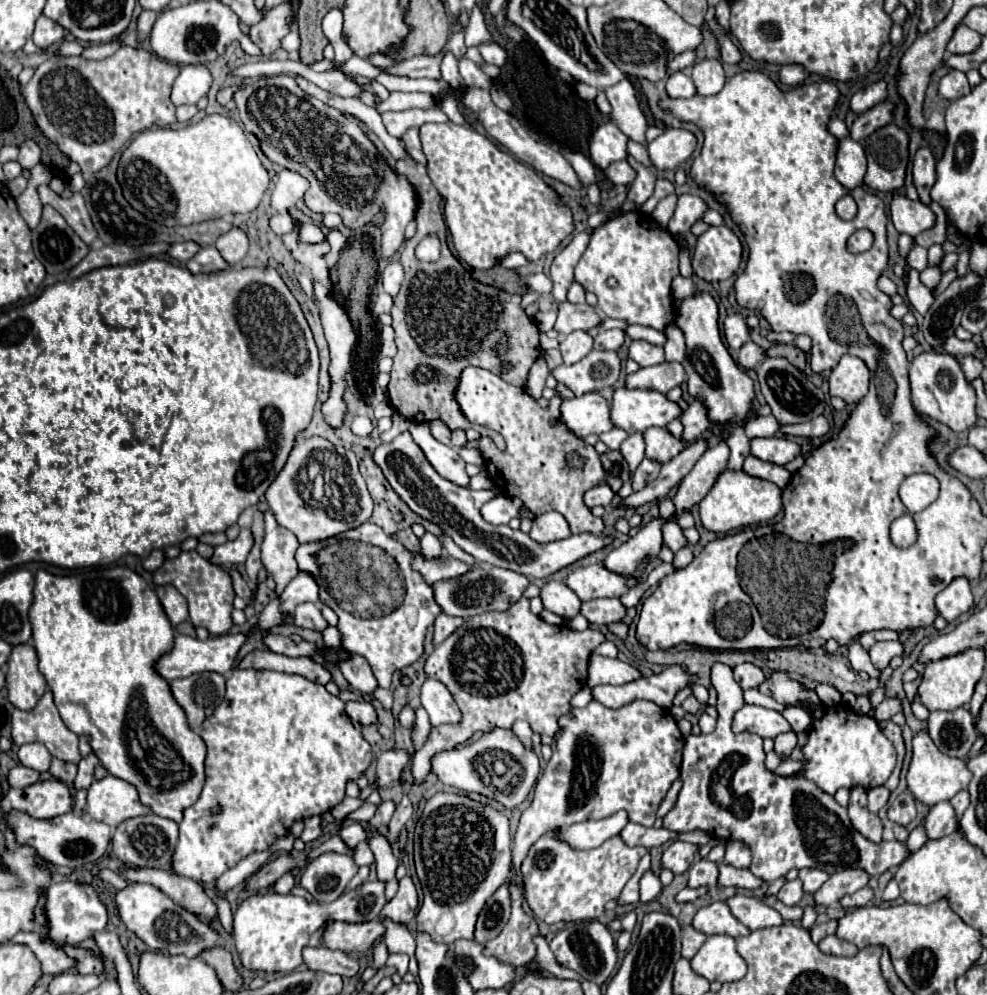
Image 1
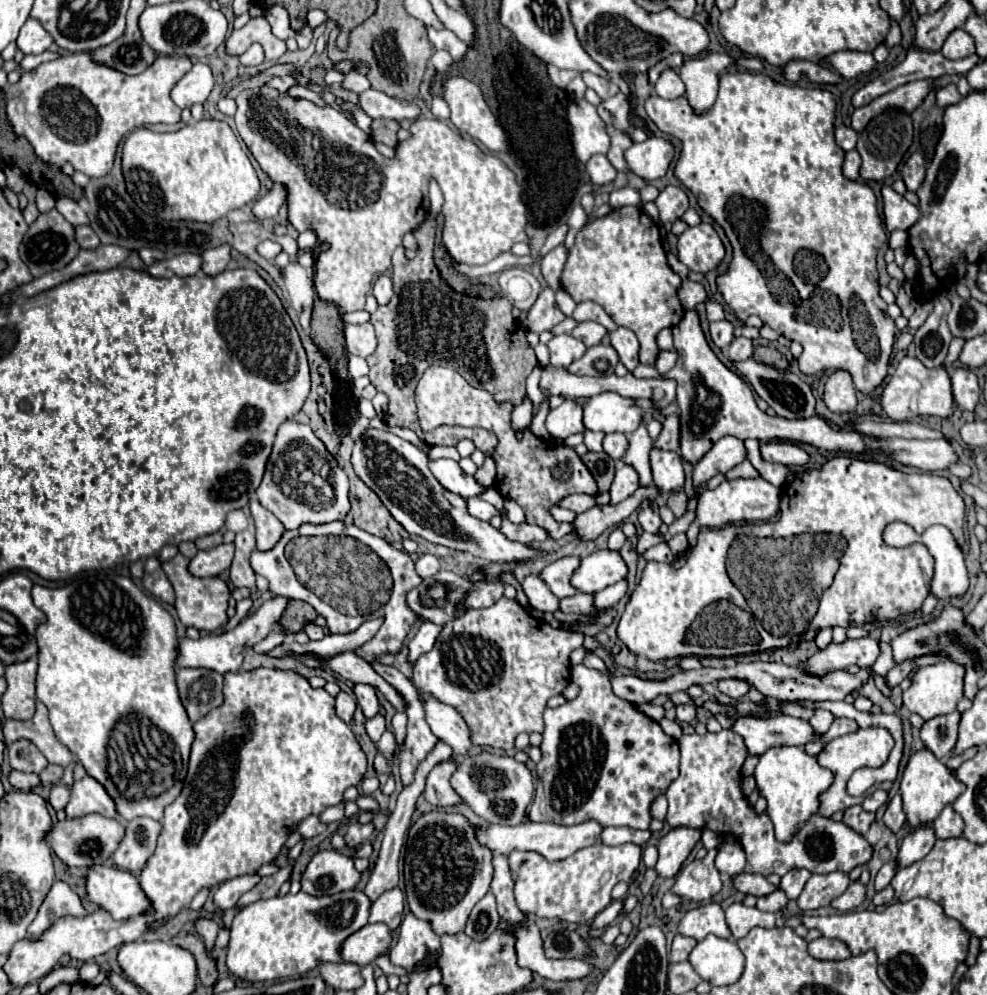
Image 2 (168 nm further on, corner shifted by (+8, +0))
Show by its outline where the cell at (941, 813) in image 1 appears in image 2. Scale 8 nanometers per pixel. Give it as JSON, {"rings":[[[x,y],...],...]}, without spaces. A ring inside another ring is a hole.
{"rings":[[[920,826],[920,828],[912,830],[904,838],[904,842],[898,850],[898,856],[896,856],[898,868],[906,868],[906,866],[922,860],[932,850],[934,842],[936,842],[936,836],[934,836],[932,826]]]}

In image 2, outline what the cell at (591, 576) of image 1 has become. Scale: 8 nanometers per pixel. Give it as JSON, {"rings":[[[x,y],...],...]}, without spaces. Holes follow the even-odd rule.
{"rings":[[[566,556],[566,558],[560,558],[560,560],[544,566],[544,570],[540,572],[540,578],[546,582],[546,586],[552,590],[554,596],[558,596],[558,598],[574,596],[576,590],[570,586],[570,576],[578,566],[580,566],[578,558]]]}

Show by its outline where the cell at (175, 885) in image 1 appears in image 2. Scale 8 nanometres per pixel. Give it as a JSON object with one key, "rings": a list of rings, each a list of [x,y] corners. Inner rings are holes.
{"rings":[[[200,918],[198,924],[196,924],[196,932],[204,938],[206,950],[212,952],[214,942],[216,942],[216,936],[218,936],[218,924],[214,920],[210,920],[210,918]]]}

